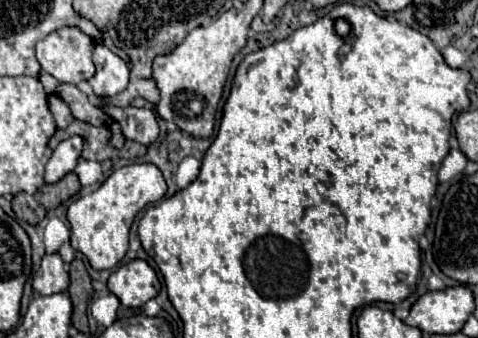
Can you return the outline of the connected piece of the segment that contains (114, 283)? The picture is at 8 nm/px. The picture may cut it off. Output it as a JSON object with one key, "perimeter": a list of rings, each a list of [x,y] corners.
{"perimeter":[[[143,259],[129,261],[113,271],[107,287],[119,297],[121,305],[125,307],[141,307],[161,291],[157,273]]]}

